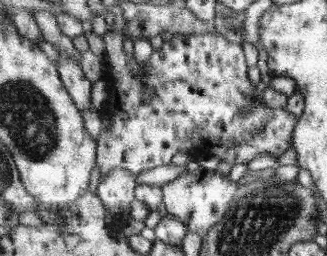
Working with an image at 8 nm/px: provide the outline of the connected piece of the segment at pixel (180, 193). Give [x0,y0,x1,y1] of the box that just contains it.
[160,166,238,239]

